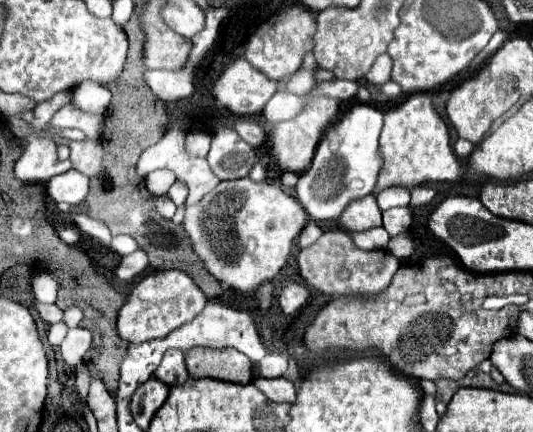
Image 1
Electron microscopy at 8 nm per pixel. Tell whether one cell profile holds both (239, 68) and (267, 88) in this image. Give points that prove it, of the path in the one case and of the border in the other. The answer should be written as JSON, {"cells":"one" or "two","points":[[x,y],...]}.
{"cells":"one","points":[[263,90]]}

